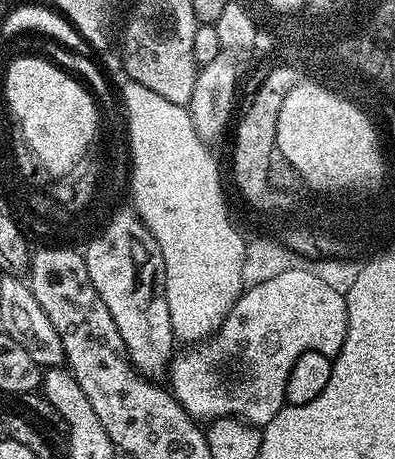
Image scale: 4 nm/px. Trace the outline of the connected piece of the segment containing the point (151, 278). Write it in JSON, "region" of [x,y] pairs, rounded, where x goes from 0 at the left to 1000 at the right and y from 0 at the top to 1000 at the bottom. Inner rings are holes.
{"region":[[[347,462],[299,464],[278,481],[278,492],[258,510],[241,514],[228,536],[213,542],[223,599],[233,606],[233,625],[263,651],[263,669],[273,669],[284,695],[294,704],[294,721],[304,721],[304,739],[314,739],[329,786],[352,815],[370,826],[400,826],[430,800],[430,782],[446,767],[446,736],[435,695],[425,686],[425,651],[420,649],[420,601],[415,599],[415,564],[405,556],[405,538],[390,514]]]}

